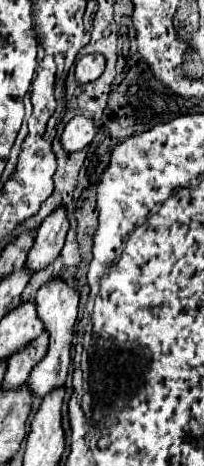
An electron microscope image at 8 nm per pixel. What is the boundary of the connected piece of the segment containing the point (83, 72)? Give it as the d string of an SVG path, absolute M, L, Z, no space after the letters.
M85 55L75 65L75 79L79 83L89 83L97 79L105 69L105 59L101 55Z

